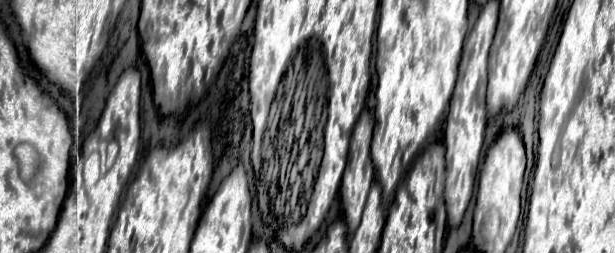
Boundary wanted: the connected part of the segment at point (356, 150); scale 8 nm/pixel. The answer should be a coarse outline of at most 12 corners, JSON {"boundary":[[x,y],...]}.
{"boundary":[[364,110],[350,138],[340,196],[352,236],[374,180],[374,112]]}

